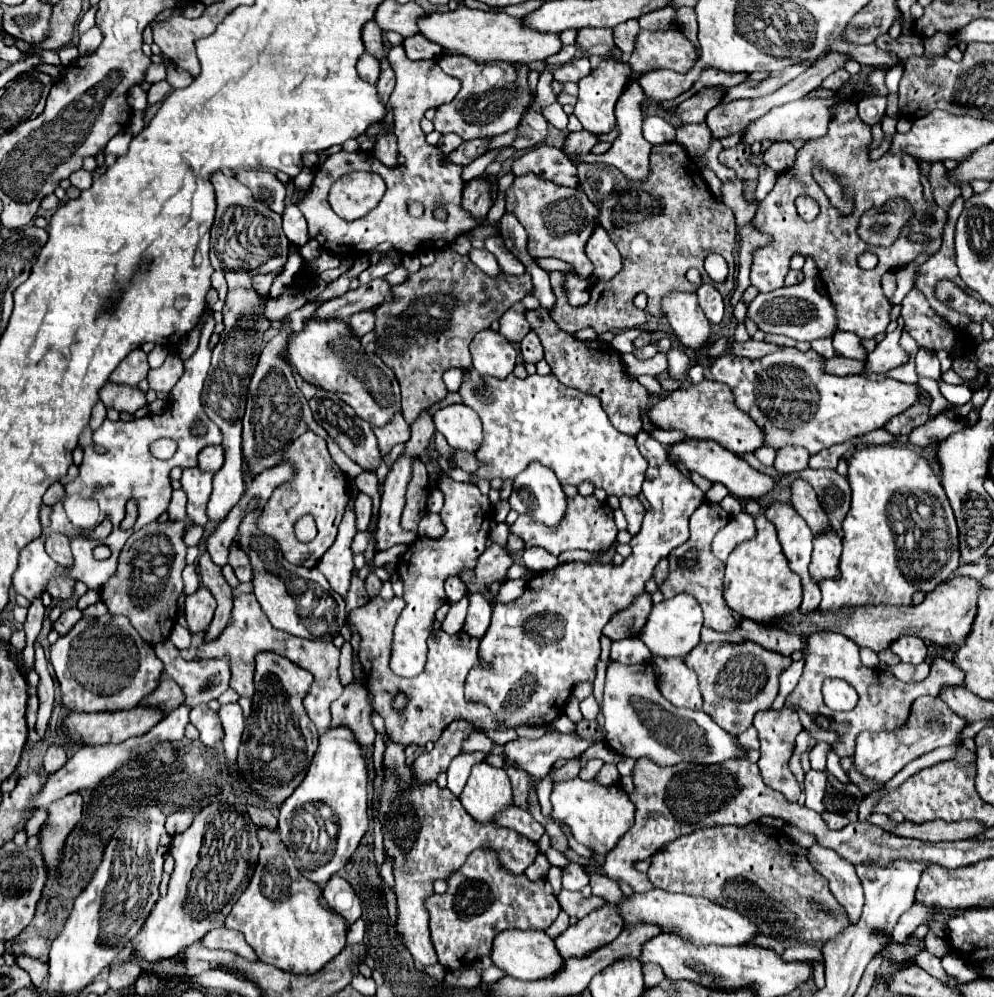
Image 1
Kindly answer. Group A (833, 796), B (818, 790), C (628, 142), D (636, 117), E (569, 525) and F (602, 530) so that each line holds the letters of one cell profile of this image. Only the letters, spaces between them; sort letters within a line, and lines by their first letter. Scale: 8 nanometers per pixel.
A
B
C D
E F

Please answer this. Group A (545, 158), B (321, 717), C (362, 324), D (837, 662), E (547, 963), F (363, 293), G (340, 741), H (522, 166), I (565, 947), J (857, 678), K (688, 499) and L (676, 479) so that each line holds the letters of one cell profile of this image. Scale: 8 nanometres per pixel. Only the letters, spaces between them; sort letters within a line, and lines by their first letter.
A H
B
C
D J
E
F
G
I
K L

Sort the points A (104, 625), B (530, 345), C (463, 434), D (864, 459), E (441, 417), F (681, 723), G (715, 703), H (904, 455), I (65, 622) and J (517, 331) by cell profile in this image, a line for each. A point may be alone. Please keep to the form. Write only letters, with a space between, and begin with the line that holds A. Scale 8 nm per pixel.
A
B
C E
D H
F
G
I
J

